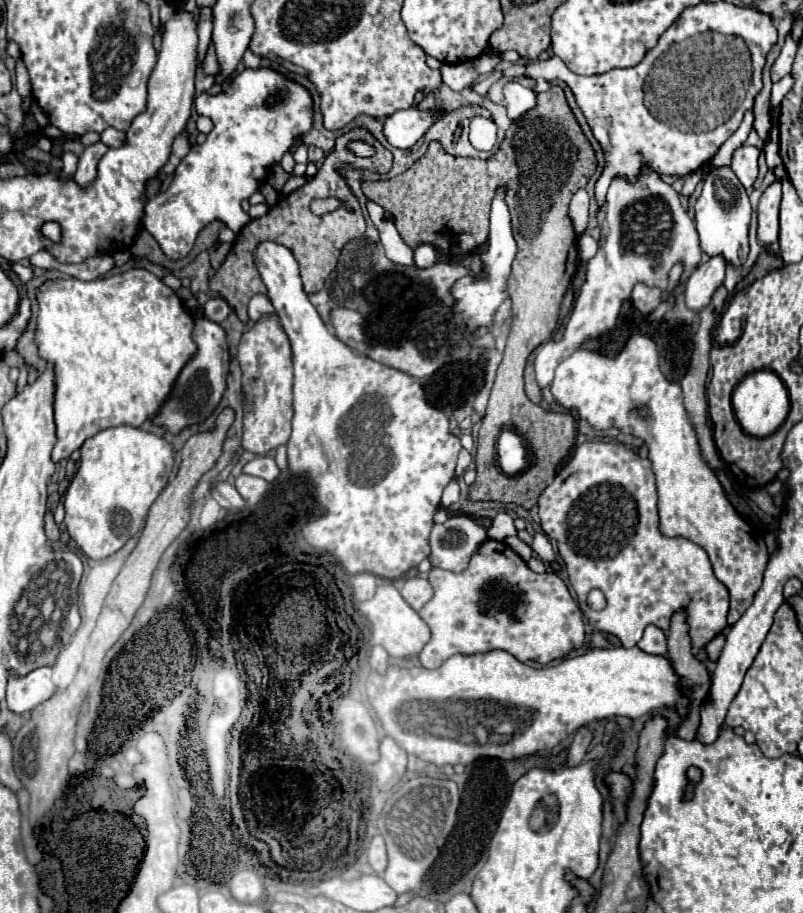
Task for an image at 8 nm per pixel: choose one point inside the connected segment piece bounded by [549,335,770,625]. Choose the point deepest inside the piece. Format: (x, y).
(628, 391)

